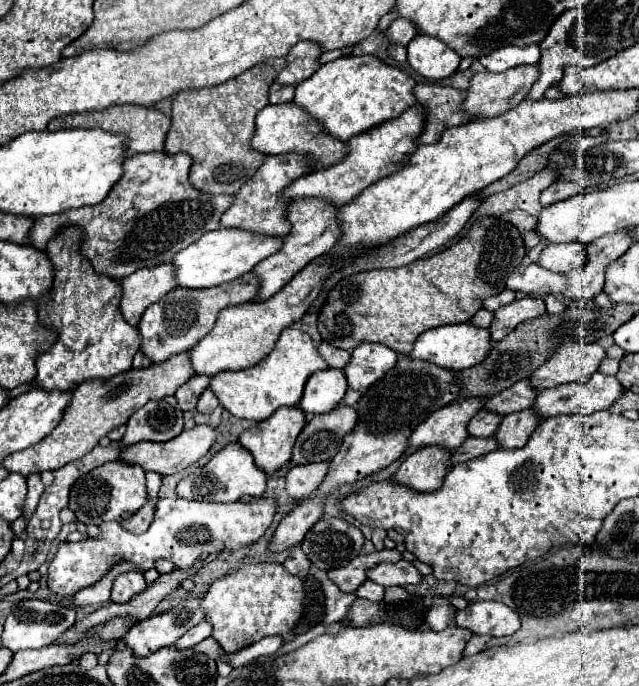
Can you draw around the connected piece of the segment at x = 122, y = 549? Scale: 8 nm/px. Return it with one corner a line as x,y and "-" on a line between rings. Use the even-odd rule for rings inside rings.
182,497
160,499
156,505
156,515
148,531
134,535
126,531
120,523
104,523
98,537
86,541
62,541
54,559
48,565
48,587
58,599
68,599
76,591
86,589
102,581
108,571
128,561
142,571
154,569
158,559
170,559
176,567
190,567
202,553
232,551
244,545
258,541
272,517
276,513
274,499
252,499
250,503
206,503
206,501
188,501

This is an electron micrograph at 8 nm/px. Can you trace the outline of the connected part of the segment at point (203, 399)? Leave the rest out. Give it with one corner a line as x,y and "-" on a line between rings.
208,387
208,389
204,389
204,393
200,395
200,399
198,399
198,411
200,413
212,413
214,409
218,407
218,397
214,395
214,391

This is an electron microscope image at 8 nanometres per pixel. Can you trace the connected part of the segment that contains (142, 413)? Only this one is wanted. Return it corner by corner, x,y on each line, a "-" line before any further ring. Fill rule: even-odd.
176,397
148,401
130,417
122,445
128,447
140,441
168,441
180,435
182,429
182,409
178,407

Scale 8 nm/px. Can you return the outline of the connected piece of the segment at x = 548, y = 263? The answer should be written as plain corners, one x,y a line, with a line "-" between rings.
550,243
542,255
538,265
546,267
554,273
570,273
586,263
586,245
582,243
562,243
554,245

